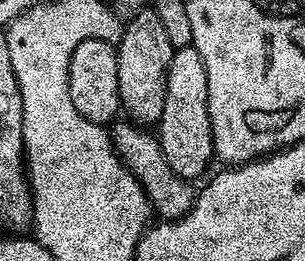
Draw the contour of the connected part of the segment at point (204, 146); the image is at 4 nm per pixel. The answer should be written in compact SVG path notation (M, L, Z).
M192 45L178 47L175 55L171 57L165 108L163 117L157 123L157 139L169 168L173 168L177 176L188 180L196 180L195 178L201 177L203 173L206 175L207 165L213 162L215 149L213 148L213 128L209 124L207 111L208 96L209 88L203 57Z

